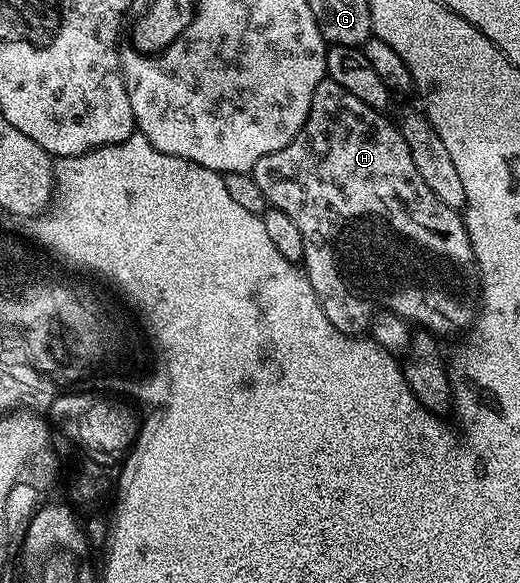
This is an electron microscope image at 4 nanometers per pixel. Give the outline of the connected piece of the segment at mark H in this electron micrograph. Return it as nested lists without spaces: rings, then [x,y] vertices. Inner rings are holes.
[[[323,78],[320,84],[316,84],[316,92],[312,92],[312,104],[306,117],[306,123],[300,128],[300,132],[280,152],[272,152],[262,159],[256,160],[253,168],[256,184],[260,184],[260,192],[264,192],[267,203],[270,206],[280,208],[280,212],[288,212],[296,228],[300,228],[300,236],[304,236],[304,256],[301,265],[304,267],[306,279],[312,284],[312,292],[316,292],[316,300],[328,316],[328,320],[340,332],[351,336],[358,336],[369,327],[375,314],[383,310],[387,314],[395,314],[405,322],[421,328],[435,336],[442,334],[454,334],[457,330],[465,331],[473,327],[476,317],[476,307],[480,302],[480,279],[476,273],[474,249],[470,247],[468,232],[463,215],[457,210],[448,208],[448,204],[440,204],[436,196],[432,196],[432,188],[424,184],[420,172],[416,172],[416,164],[412,164],[412,152],[408,152],[408,144],[404,144],[404,136],[393,121],[386,119],[387,115],[381,110],[364,104],[364,100],[356,100],[352,92],[344,92],[340,84],[333,82],[331,78]]]

